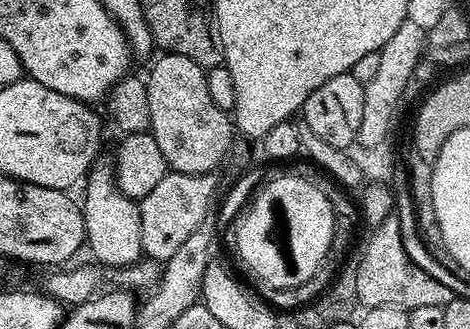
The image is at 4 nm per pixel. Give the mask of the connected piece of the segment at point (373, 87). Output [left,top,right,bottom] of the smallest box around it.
[357,18,427,146]

